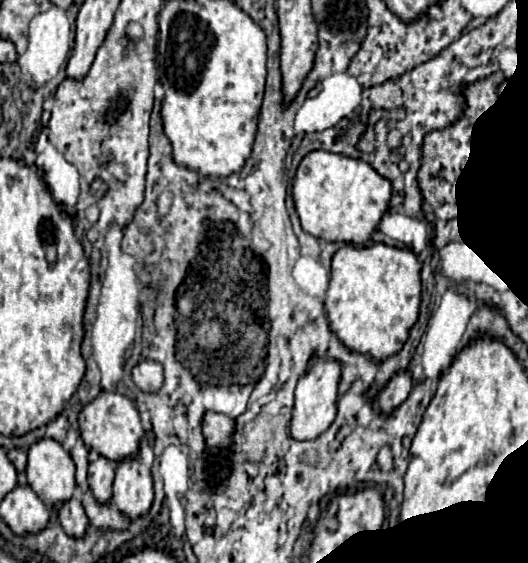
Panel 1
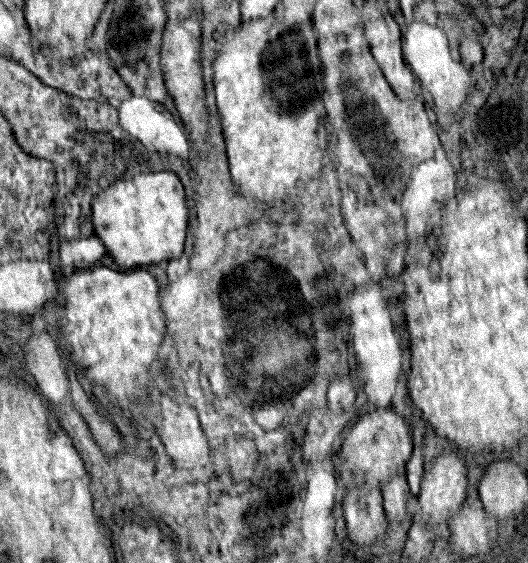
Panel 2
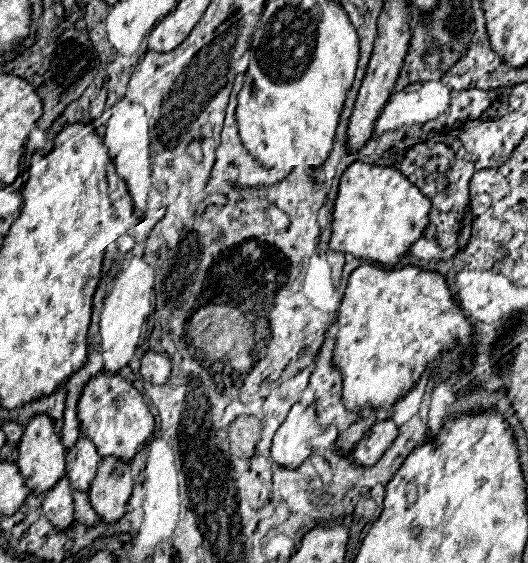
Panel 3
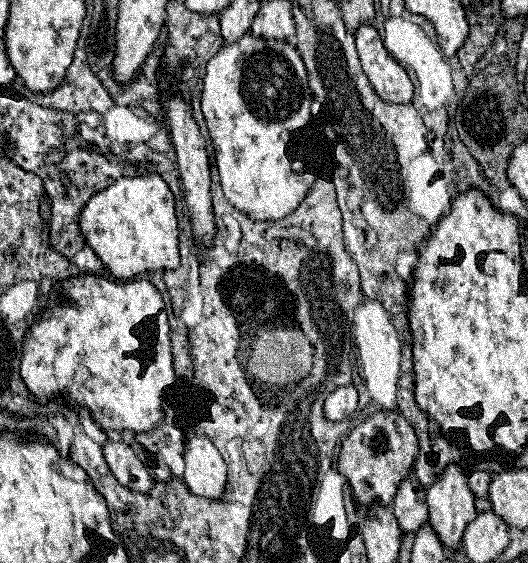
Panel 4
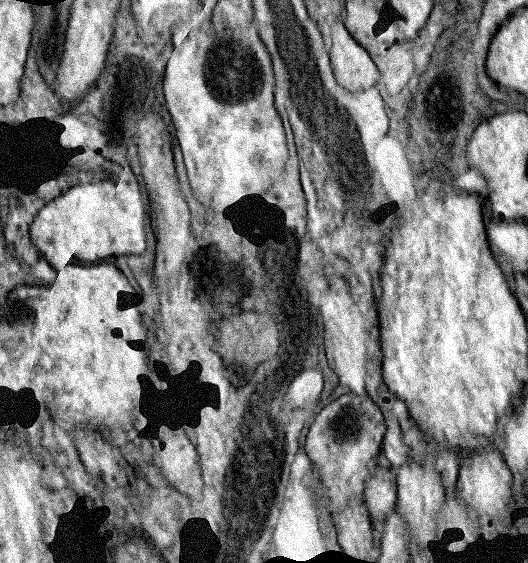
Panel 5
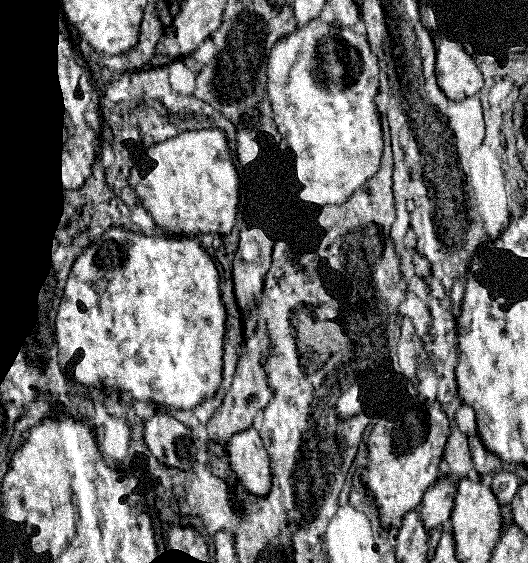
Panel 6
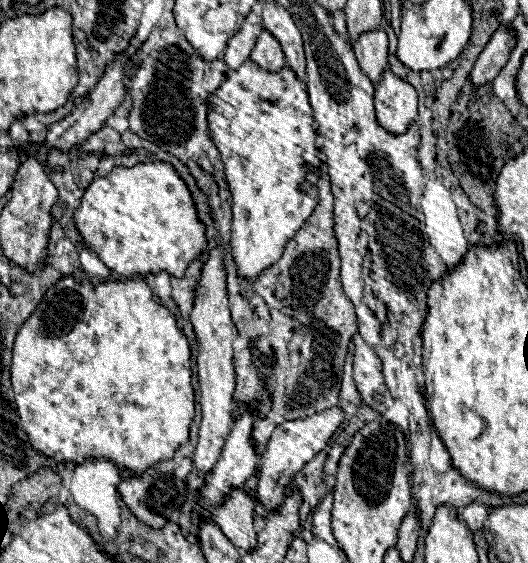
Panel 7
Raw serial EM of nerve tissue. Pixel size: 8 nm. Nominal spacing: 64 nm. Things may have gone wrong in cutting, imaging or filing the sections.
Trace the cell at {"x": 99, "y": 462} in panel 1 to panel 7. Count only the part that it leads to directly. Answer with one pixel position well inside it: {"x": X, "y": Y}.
{"x": 408, "y": 537}

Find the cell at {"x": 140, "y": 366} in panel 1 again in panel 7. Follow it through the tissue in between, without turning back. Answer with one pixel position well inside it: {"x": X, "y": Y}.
{"x": 294, "y": 444}

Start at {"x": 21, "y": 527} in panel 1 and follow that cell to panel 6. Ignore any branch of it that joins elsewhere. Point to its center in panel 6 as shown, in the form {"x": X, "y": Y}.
{"x": 510, "y": 560}

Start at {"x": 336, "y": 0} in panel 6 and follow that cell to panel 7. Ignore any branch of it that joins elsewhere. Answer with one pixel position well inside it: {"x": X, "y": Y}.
{"x": 269, "y": 53}

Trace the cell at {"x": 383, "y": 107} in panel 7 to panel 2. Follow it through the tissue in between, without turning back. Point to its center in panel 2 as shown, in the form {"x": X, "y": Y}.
{"x": 382, "y": 33}

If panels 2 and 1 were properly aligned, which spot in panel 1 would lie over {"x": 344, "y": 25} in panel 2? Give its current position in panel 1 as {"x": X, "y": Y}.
{"x": 132, "y": 10}

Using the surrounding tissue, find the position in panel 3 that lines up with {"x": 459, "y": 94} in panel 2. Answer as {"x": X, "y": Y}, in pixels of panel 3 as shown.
{"x": 115, "y": 34}

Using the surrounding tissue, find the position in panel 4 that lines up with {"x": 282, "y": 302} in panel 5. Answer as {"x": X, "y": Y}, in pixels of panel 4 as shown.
{"x": 316, "y": 321}

